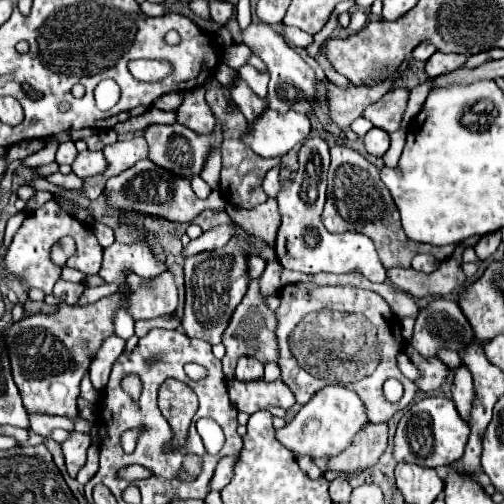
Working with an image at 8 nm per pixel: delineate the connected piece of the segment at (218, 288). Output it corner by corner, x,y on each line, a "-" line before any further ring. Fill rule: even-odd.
233,237
225,247
203,251
185,261
185,311
181,319
185,335
191,339
209,341
213,345
215,341
221,341
221,335
249,285
245,261
247,255
247,241
243,237

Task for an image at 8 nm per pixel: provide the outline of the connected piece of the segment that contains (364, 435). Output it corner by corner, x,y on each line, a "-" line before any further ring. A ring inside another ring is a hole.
367,423
367,427
363,427
363,431
355,435
351,447
347,447
343,455
329,459
327,467
331,471
345,471
345,473
373,467
381,457
381,453
387,449
387,439
389,439
387,423

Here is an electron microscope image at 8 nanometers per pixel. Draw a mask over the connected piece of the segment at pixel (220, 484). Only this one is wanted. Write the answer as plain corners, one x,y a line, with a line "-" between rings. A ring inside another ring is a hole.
225,457
219,461
217,465
217,471
209,483
209,491
221,491
233,477
233,465
235,465
237,457

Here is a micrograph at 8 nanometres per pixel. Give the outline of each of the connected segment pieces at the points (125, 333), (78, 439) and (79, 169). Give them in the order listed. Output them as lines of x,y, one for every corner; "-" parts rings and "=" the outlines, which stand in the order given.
117,311
115,313
115,331
117,335
121,335
123,339
133,337
133,319
131,315
127,315
127,311
=
71,433
71,437
63,443
63,455
65,455
67,471
71,477
75,477
77,471
85,465
89,445
91,445
91,437
83,433
=
83,151
77,155
75,163
73,163
73,173
77,177
93,177
99,175
107,169
107,159
101,151
93,153
93,151

